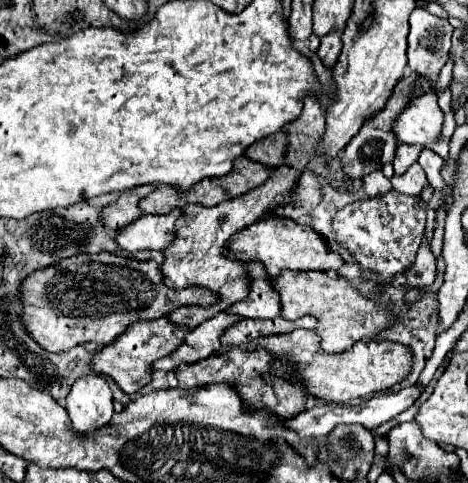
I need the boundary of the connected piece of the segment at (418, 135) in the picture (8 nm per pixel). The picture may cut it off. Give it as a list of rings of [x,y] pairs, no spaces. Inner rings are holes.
[[[425,93],[409,101],[409,107],[397,115],[393,123],[393,133],[399,143],[419,143],[431,147],[439,137],[443,125],[443,111],[437,105],[435,93]]]

